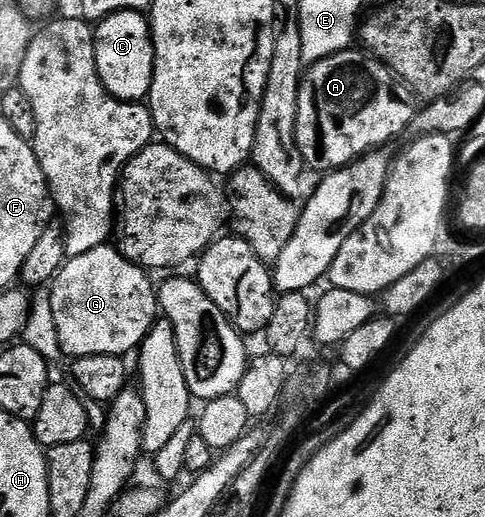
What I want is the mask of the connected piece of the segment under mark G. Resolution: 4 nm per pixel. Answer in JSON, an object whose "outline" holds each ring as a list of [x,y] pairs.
{"outline":[[[108,244],[93,248],[93,252],[85,252],[76,258],[68,257],[59,269],[59,275],[55,281],[50,283],[51,302],[53,308],[54,323],[57,324],[57,333],[60,337],[60,348],[68,359],[84,358],[85,356],[105,356],[106,354],[118,354],[127,356],[127,353],[138,351],[139,345],[145,340],[145,336],[151,331],[151,325],[157,320],[157,286],[151,283],[152,275],[144,270],[142,266],[134,266],[123,254],[123,251],[114,245]]]}

